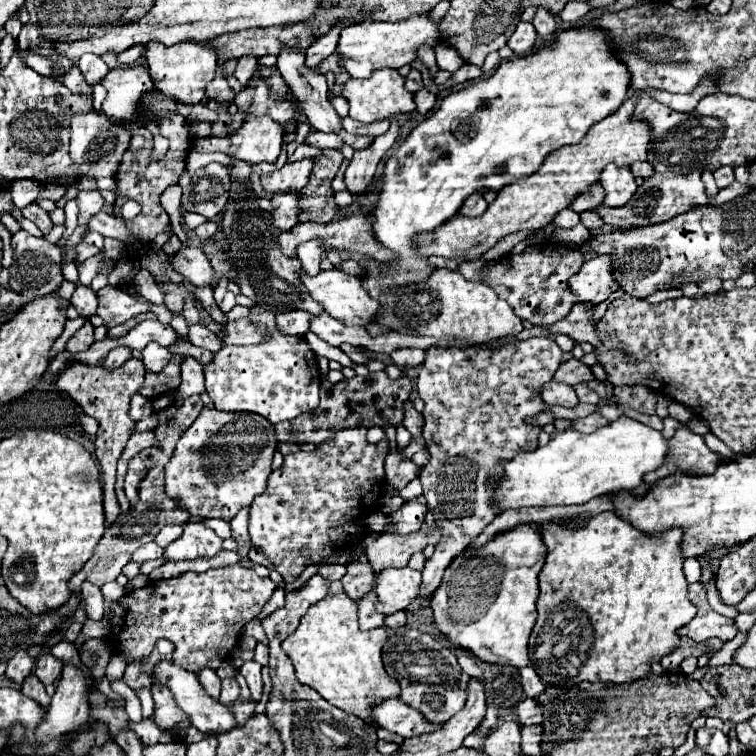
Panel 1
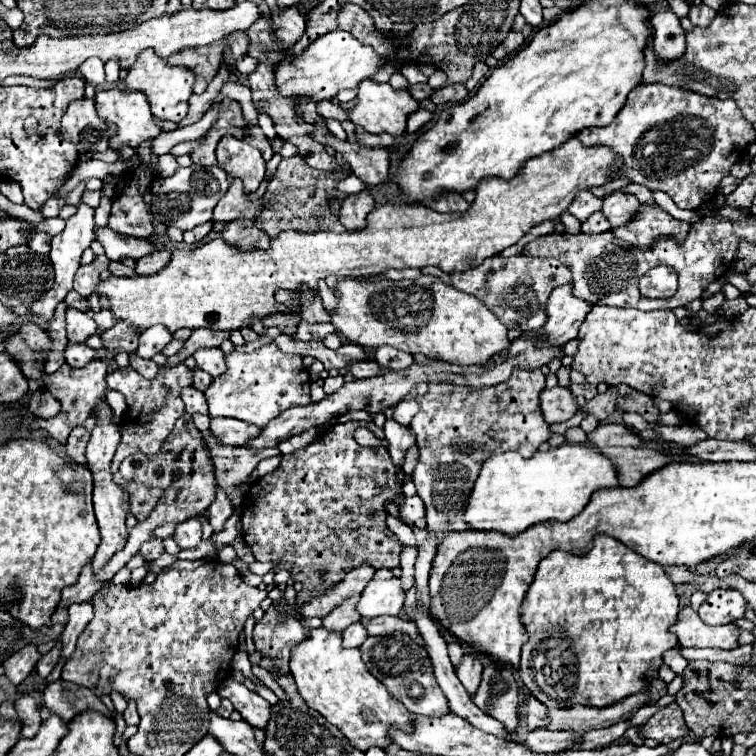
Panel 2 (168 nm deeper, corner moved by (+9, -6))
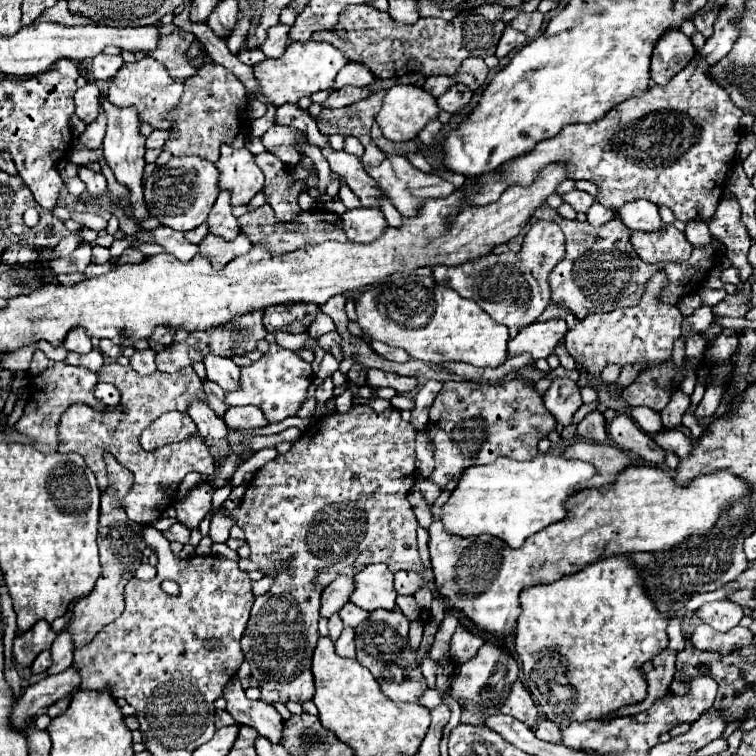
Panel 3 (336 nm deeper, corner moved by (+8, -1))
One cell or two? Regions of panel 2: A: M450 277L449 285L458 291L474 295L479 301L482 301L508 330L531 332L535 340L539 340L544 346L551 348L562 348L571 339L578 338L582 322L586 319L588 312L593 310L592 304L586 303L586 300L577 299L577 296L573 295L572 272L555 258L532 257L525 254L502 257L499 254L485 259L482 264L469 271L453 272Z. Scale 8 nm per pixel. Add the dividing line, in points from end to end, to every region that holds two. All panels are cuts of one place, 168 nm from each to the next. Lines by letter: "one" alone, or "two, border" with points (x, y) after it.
A: two, border (570, 284), (559, 285), (549, 295), (545, 303), (545, 322), (531, 332)

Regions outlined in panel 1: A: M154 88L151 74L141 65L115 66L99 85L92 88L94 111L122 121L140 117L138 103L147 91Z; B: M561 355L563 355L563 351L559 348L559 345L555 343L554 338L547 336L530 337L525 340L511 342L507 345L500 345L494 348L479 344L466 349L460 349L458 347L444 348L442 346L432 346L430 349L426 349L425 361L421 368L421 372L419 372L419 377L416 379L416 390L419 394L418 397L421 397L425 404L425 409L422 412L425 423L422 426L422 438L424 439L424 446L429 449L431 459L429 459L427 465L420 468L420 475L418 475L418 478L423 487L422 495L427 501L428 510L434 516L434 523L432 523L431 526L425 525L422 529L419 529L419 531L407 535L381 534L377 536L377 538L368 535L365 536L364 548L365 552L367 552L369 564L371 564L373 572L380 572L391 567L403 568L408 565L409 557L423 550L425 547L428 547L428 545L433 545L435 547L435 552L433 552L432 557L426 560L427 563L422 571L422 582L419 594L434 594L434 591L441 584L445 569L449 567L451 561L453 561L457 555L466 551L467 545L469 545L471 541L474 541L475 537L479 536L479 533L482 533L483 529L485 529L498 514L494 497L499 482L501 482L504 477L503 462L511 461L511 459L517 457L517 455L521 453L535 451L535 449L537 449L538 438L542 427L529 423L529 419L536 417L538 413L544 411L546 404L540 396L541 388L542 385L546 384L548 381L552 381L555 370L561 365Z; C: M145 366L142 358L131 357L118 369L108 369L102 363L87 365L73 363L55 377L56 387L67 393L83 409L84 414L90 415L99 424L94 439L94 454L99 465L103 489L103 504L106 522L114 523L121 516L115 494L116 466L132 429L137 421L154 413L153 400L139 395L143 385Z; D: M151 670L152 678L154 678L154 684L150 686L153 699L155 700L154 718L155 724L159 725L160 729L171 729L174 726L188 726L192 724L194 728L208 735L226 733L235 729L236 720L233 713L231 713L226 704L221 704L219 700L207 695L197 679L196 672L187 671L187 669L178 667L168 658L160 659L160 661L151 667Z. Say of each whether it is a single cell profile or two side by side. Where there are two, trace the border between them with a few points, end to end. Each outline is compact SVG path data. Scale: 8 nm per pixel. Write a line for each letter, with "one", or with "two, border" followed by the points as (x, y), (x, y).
A: two, border (100, 83), (106, 92), (101, 103), (102, 111)
B: two, border (434, 523), (442, 534), (440, 540), (433, 545)
C: two, border (138, 395), (129, 402), (127, 412), (128, 416), (136, 421)
D: two, border (154, 684), (162, 684), (170, 692), (174, 702), (186, 714), (190, 723)

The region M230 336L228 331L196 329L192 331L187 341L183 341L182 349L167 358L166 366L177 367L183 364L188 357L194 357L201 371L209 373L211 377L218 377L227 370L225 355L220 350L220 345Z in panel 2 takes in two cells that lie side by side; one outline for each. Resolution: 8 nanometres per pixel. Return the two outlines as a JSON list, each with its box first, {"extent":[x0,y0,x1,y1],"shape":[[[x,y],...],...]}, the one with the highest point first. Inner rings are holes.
[{"extent":[166,328,230,367],"shape":[[[200,328],[192,331],[187,341],[183,341],[182,349],[178,353],[168,357],[166,366],[177,367],[183,364],[188,357],[193,357],[195,351],[202,348],[220,348],[222,342],[229,339],[230,332],[228,331],[217,331],[207,328]]]},{"extent":[193,348,226,377],"shape":[[[202,348],[193,355],[196,365],[201,371],[209,373],[211,377],[218,377],[226,373],[225,355],[220,348]]]}]

